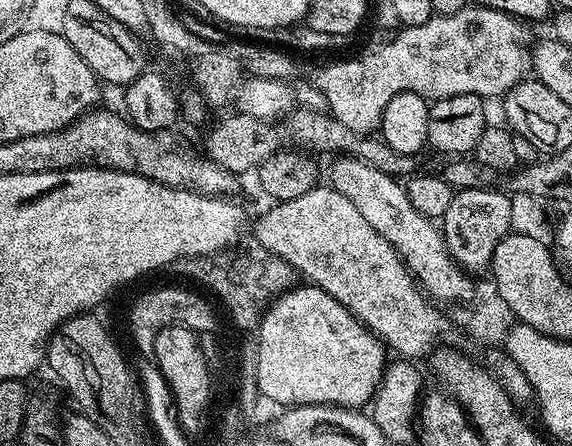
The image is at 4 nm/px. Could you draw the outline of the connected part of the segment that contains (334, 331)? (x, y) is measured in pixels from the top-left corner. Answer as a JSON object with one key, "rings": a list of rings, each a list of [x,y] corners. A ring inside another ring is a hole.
{"rings":[[[301,285],[305,287],[290,286],[288,291],[284,291],[282,295],[277,296],[266,306],[264,315],[261,316],[260,334],[257,336],[257,385],[262,396],[266,395],[273,403],[282,403],[282,408],[302,407],[308,403],[329,403],[332,407],[351,407],[361,409],[372,400],[377,393],[377,387],[381,383],[381,378],[385,376],[387,366],[387,348],[372,331],[368,331],[359,320],[357,320],[351,312],[343,305],[339,305],[339,301],[335,301],[335,297],[331,297],[323,289],[319,289],[315,285]]]}

